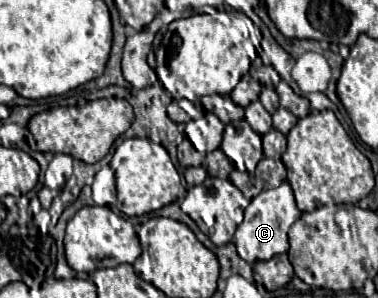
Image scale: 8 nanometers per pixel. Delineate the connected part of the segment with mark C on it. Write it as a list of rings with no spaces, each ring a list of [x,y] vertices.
[[[283,182],[279,188],[263,190],[259,196],[251,200],[251,204],[245,210],[245,220],[235,232],[235,246],[243,260],[249,264],[257,260],[269,260],[277,254],[283,254],[289,250],[289,238],[287,232],[295,220],[301,218],[301,210],[295,204],[293,190],[287,182]]]

